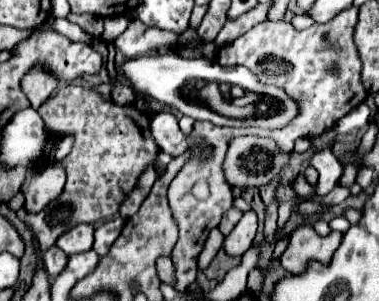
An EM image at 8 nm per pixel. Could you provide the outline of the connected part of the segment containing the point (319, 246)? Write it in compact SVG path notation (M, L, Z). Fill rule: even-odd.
M301 225L293 231L289 245L279 257L279 261L285 271L301 275L307 271L307 265L311 261L329 265L339 245L341 245L341 233L331 233L329 237L321 237L311 227Z

